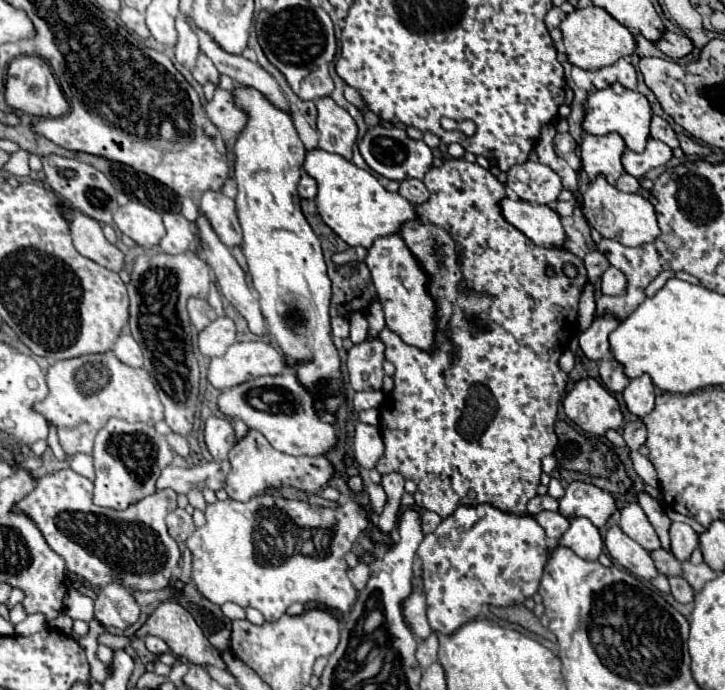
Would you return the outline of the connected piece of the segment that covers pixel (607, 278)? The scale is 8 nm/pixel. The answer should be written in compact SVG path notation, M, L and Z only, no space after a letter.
M610 267L608 271L604 271L602 279L600 279L600 289L604 295L618 295L622 293L622 289L626 289L626 277L620 269Z

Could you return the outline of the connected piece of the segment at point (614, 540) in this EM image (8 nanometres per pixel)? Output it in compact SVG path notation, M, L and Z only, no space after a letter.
M612 525L608 529L604 545L608 549L608 555L632 575L642 579L652 579L658 575L658 571L654 569L654 561L650 561L650 553L642 549L634 539L630 539L618 525Z

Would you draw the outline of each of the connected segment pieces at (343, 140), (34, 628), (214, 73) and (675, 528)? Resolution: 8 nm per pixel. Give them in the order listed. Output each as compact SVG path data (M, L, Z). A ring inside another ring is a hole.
M330 97L318 99L318 131L320 131L320 149L336 153L344 159L352 159L352 147L356 143L356 123L346 113L346 109L334 105Z
M34 613L16 625L16 633L18 635L34 635L34 633L42 631L46 625L48 625L48 619L42 613Z
M204 53L198 55L198 63L196 63L196 67L192 69L192 75L194 75L194 79L196 79L200 85L204 85L206 81L210 81L210 83L214 83L214 85L220 83L220 73L218 73L218 69L214 67L214 63L212 63Z
M686 523L670 525L670 553L678 561L688 561L690 553L698 547L698 533Z

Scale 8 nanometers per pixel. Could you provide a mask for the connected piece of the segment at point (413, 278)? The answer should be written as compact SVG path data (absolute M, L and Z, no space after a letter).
M386 235L378 237L366 255L366 265L372 275L372 283L384 307L386 325L394 329L408 345L430 349L434 343L436 331L436 309L432 297L426 293L428 277L422 273L422 267L414 261L414 255L404 245L400 235Z

